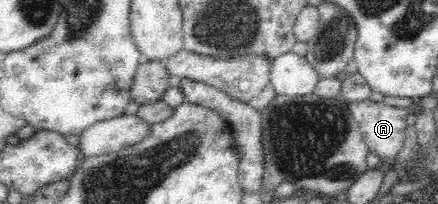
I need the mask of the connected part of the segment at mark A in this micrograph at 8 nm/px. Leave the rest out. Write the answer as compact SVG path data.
M366 99L349 102L349 109L360 125L368 152L377 155L380 164L390 166L402 150L411 108L394 108Z

